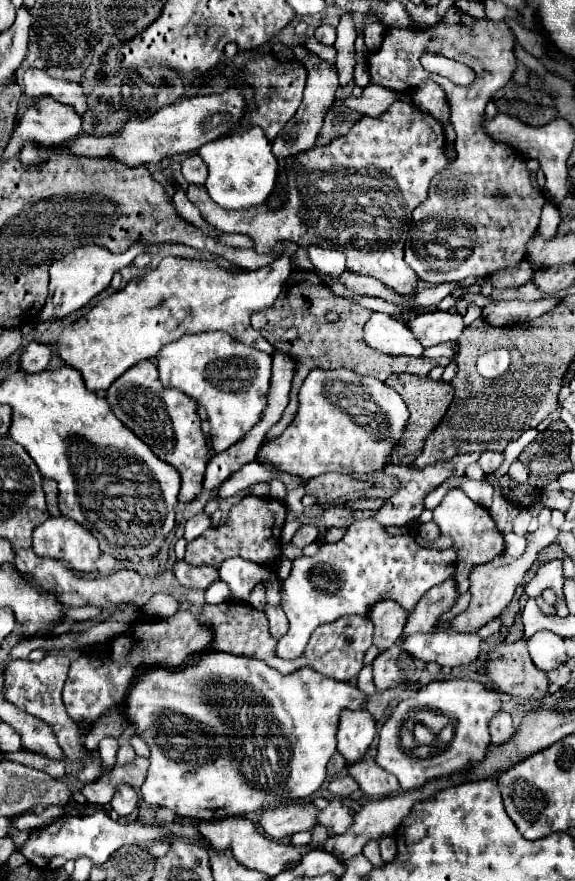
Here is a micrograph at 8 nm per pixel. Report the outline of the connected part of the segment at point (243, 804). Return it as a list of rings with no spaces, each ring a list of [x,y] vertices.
[[[204,651],[198,655],[192,655],[190,661],[180,669],[168,669],[168,667],[152,667],[142,669],[132,683],[132,689],[128,691],[124,713],[130,721],[130,725],[136,729],[136,733],[148,743],[150,747],[150,767],[144,785],[140,787],[142,799],[150,805],[162,805],[172,809],[180,817],[194,817],[194,819],[222,819],[232,815],[248,815],[264,807],[274,807],[286,799],[306,799],[312,795],[326,779],[326,763],[336,753],[336,729],[338,729],[338,715],[342,709],[362,709],[366,701],[366,695],[350,683],[336,681],[332,677],[324,677],[322,673],[314,669],[298,669],[290,675],[282,675],[280,671],[268,667],[264,661],[254,657],[238,657],[234,653],[222,653],[222,651]]]

